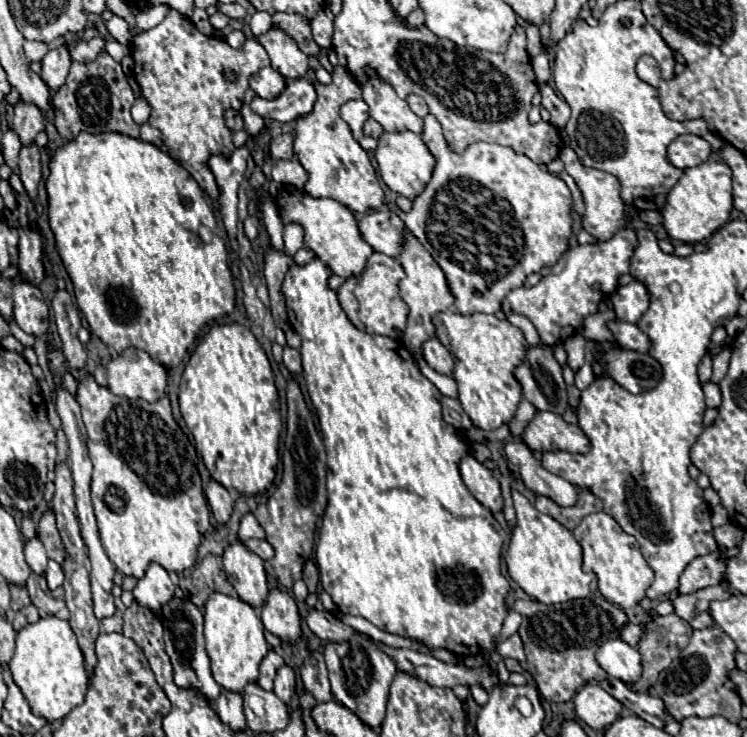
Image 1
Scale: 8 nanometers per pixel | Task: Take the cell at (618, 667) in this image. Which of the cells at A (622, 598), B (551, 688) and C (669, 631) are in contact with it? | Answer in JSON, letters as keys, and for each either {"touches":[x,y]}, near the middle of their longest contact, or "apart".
{"A":"apart","B":{"touches":[597,650]},"C":{"touches":[642,665]}}

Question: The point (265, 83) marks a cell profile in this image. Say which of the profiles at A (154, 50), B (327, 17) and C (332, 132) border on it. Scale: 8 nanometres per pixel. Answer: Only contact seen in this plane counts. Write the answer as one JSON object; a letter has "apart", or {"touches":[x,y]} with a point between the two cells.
{"A":{"touches":[255,73]},"B":"apart","C":"apart"}

